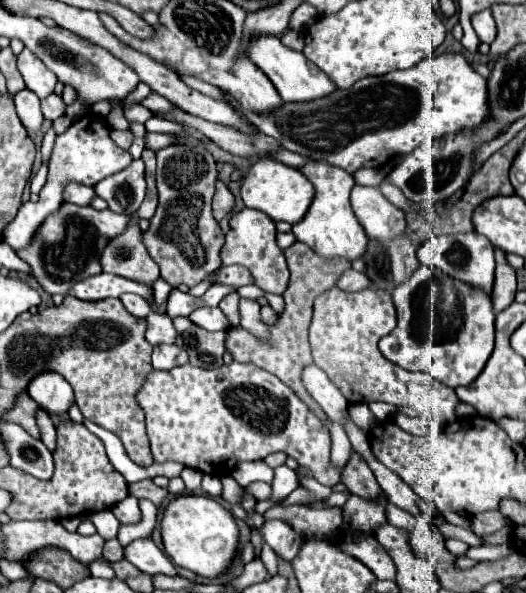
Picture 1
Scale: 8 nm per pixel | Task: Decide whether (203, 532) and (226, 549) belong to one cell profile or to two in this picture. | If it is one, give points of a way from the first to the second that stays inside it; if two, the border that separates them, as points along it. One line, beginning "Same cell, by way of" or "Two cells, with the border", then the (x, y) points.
Same cell, by way of (226, 534), (228, 546)

